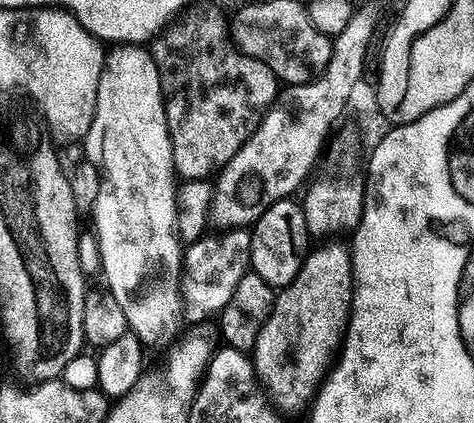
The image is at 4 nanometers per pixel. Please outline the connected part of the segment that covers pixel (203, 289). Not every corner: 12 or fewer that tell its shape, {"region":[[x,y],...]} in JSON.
{"region":[[250,232],[203,235],[182,253],[182,314],[221,313],[250,268]]}

